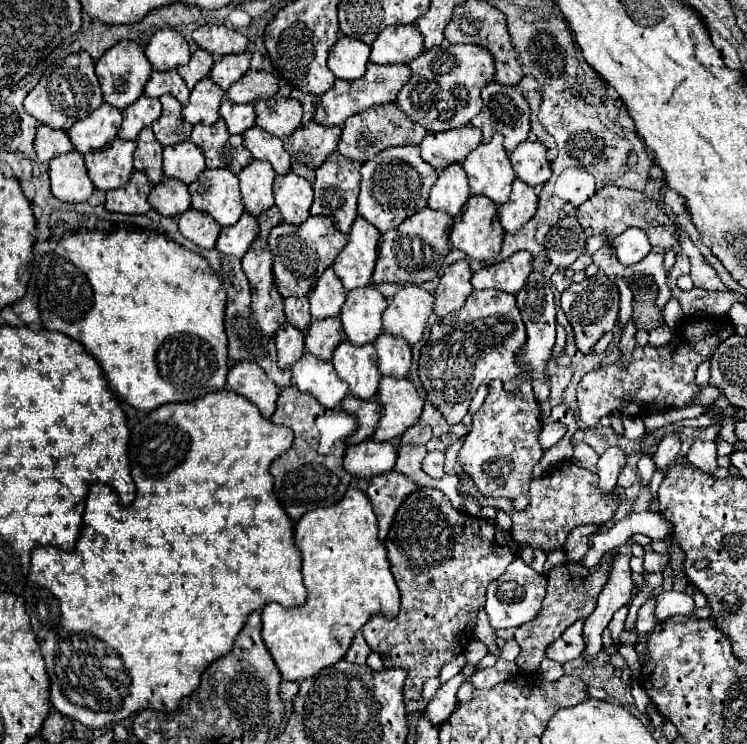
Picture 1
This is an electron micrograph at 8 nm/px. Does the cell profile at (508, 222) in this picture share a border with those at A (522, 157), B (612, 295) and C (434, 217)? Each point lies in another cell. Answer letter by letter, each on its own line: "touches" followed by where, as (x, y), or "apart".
A: touches (525, 182)
B: apart
C: apart

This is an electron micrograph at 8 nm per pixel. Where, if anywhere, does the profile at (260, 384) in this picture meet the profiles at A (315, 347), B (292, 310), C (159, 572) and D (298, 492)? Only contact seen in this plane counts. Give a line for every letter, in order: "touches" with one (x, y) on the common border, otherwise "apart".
A: apart
B: apart
C: touches (250, 401)
D: touches (275, 403)

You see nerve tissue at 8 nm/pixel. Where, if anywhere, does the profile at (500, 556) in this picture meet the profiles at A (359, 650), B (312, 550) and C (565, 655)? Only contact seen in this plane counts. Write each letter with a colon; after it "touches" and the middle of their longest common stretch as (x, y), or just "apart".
A: touches (366, 641)
B: touches (396, 585)
C: apart

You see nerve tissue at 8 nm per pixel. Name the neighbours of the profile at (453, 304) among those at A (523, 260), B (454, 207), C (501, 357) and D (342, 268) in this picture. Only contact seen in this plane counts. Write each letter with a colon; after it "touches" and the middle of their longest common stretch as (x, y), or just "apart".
A: touches (470, 281)
B: apart
C: touches (460, 308)
D: apart

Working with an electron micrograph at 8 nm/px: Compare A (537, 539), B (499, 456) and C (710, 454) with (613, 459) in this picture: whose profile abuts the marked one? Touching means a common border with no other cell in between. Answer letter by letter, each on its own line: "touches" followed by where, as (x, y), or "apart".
A: touches (599, 489)
B: apart
C: apart

